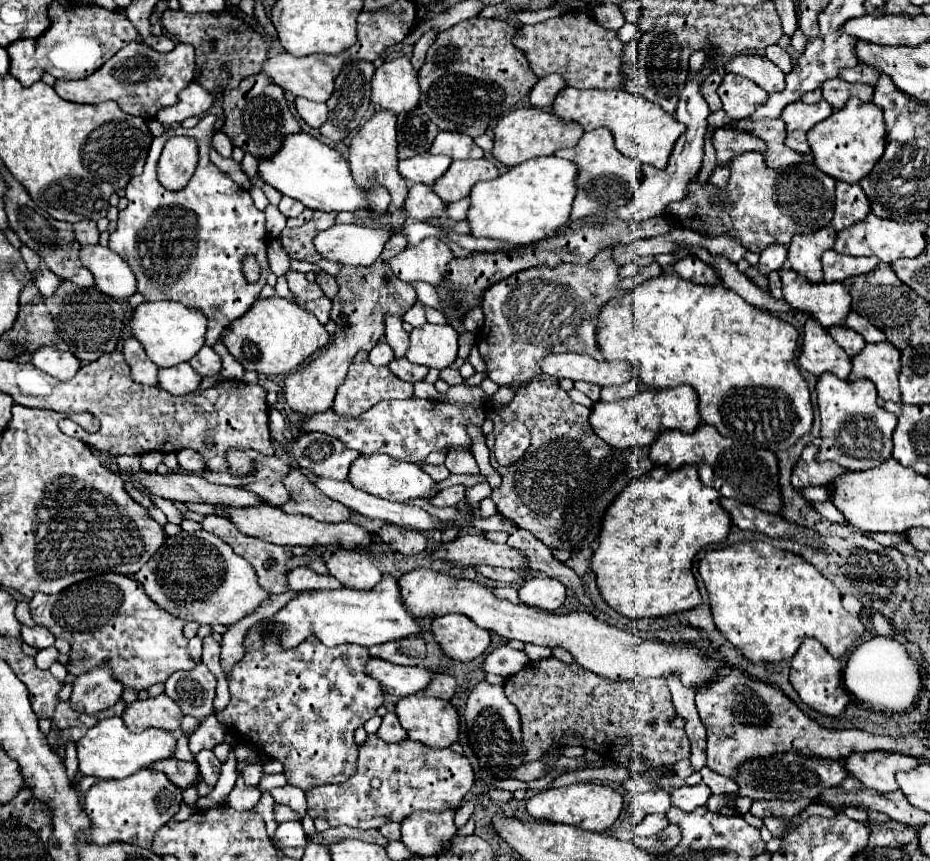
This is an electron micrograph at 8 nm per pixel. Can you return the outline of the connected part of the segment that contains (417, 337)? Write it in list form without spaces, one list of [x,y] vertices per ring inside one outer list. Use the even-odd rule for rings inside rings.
[[[426,323],[410,333],[410,347],[406,351],[410,363],[444,369],[458,357],[458,333],[450,325]]]

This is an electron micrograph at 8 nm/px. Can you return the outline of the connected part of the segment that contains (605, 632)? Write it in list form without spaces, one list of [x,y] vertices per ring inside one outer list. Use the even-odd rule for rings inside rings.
[[[414,569],[400,577],[398,581],[400,599],[412,619],[460,613],[472,619],[478,627],[496,633],[504,639],[518,639],[522,643],[542,645],[542,647],[562,647],[572,653],[574,661],[584,669],[610,679],[610,681],[628,681],[628,679],[650,679],[650,677],[670,677],[678,675],[680,683],[688,689],[708,687],[716,681],[720,673],[726,669],[734,669],[728,659],[714,651],[714,649],[698,649],[690,643],[658,643],[658,641],[644,641],[618,627],[606,625],[604,621],[592,617],[586,611],[570,611],[564,615],[550,613],[538,607],[530,607],[524,603],[510,603],[506,599],[498,599],[494,589],[480,585],[470,579],[456,579],[448,573],[432,571],[432,569]]]

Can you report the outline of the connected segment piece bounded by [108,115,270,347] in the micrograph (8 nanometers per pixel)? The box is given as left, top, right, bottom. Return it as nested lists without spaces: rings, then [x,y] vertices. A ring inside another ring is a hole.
[[[208,115],[192,129],[184,129],[184,127],[176,129],[174,127],[174,129],[164,131],[160,137],[154,137],[146,165],[144,165],[144,173],[140,177],[134,177],[126,185],[128,207],[124,211],[120,211],[118,227],[110,235],[110,243],[108,243],[108,247],[114,253],[118,253],[132,269],[136,283],[138,283],[138,293],[146,301],[178,301],[178,303],[184,303],[186,307],[198,309],[206,315],[206,319],[208,319],[206,345],[208,347],[214,347],[216,341],[220,339],[222,331],[234,319],[242,317],[252,307],[252,303],[258,299],[258,295],[270,275],[270,267],[268,267],[268,259],[266,259],[268,235],[266,235],[266,227],[264,227],[264,213],[254,207],[254,201],[248,191],[238,187],[232,179],[228,179],[224,173],[220,173],[216,165],[210,163],[208,137],[212,135],[212,127],[214,127],[214,115]],[[172,135],[186,135],[186,137],[196,139],[198,153],[200,153],[200,161],[198,161],[198,169],[196,169],[194,177],[190,179],[186,189],[176,191],[176,193],[164,189],[156,179],[156,163],[158,163],[160,151]],[[248,253],[256,253],[256,259],[262,267],[262,275],[256,283],[248,283],[242,275],[242,259]]]

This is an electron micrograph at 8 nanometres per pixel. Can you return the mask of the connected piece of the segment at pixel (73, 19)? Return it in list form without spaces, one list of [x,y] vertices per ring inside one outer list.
[[[54,1],[48,9],[50,27],[36,39],[38,65],[54,75],[56,79],[84,79],[100,69],[112,55],[116,55],[130,41],[140,41],[136,27],[120,13],[102,9],[94,3],[72,5],[72,1],[58,3]]]

